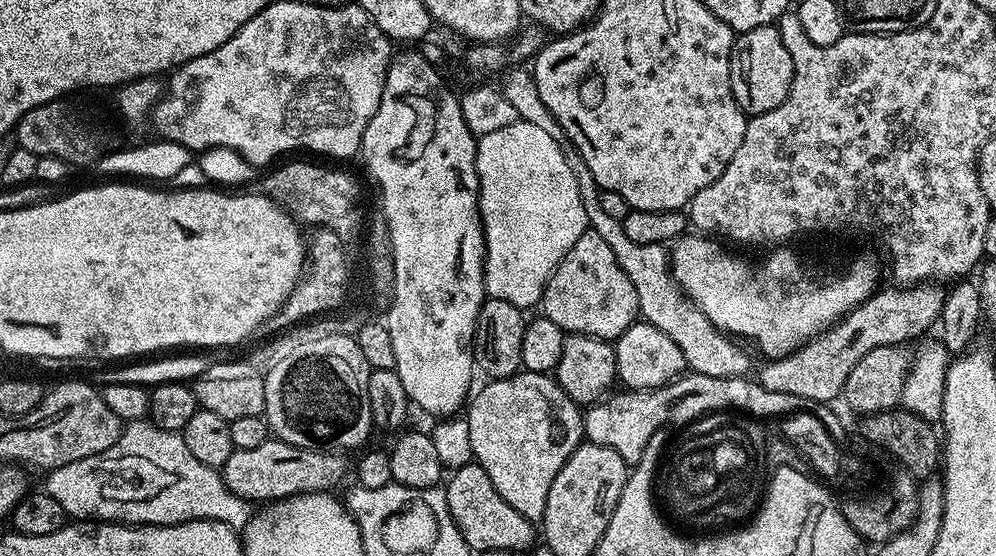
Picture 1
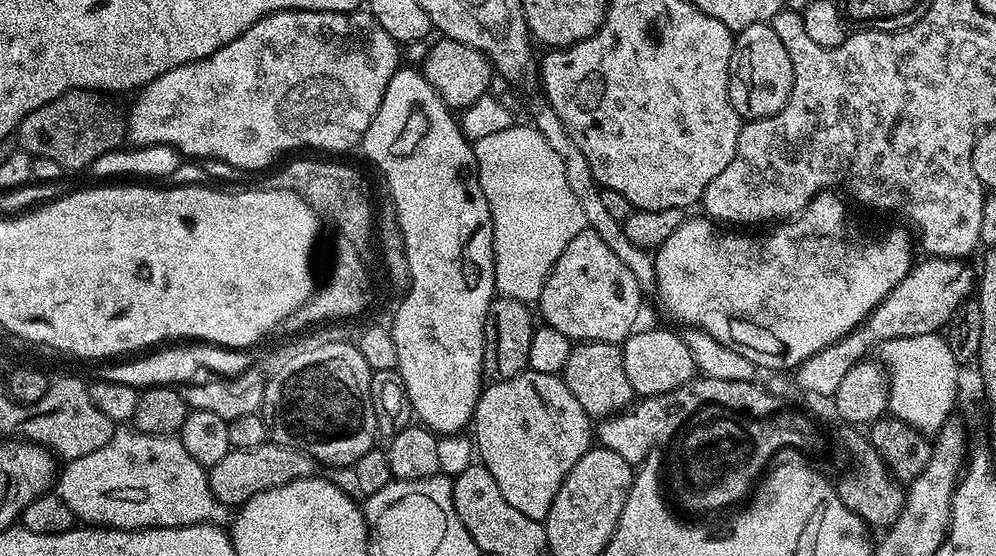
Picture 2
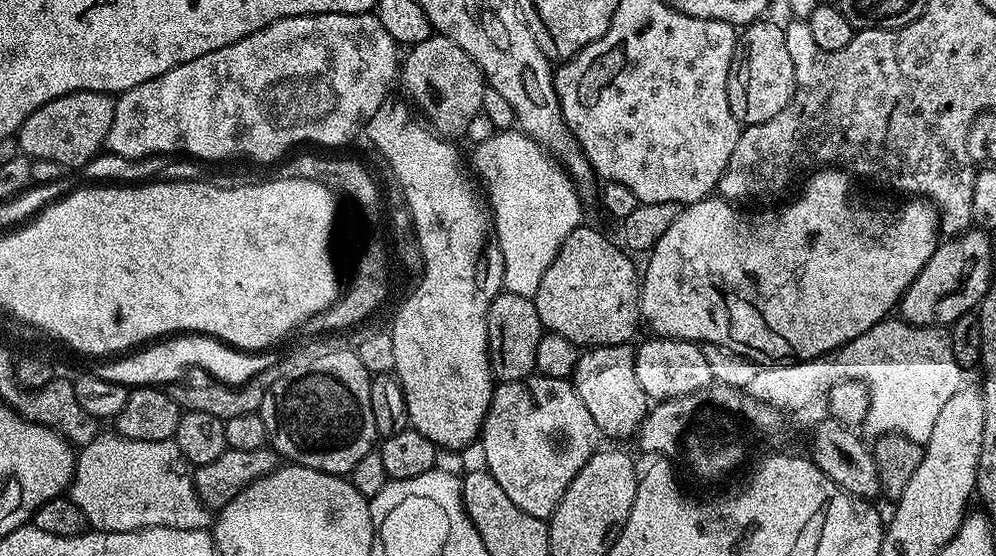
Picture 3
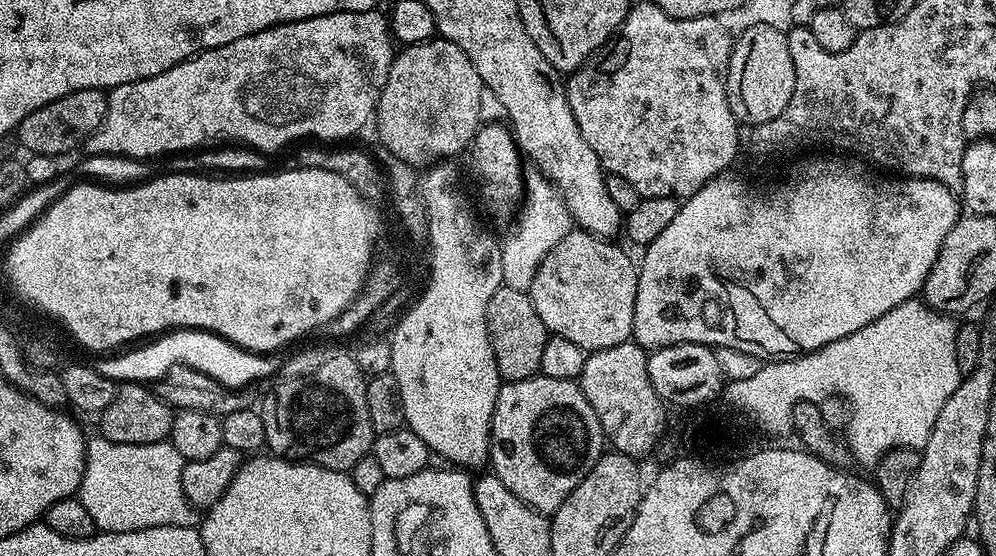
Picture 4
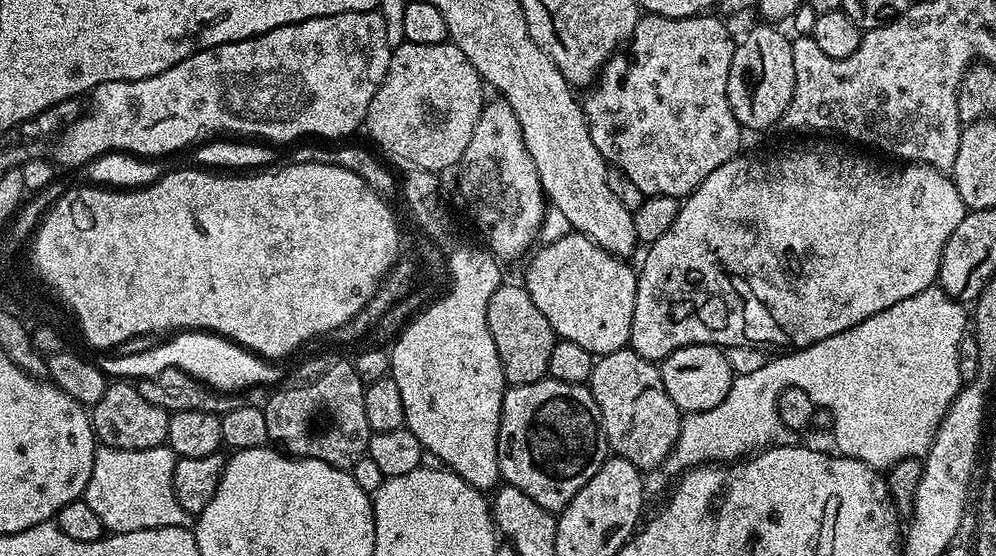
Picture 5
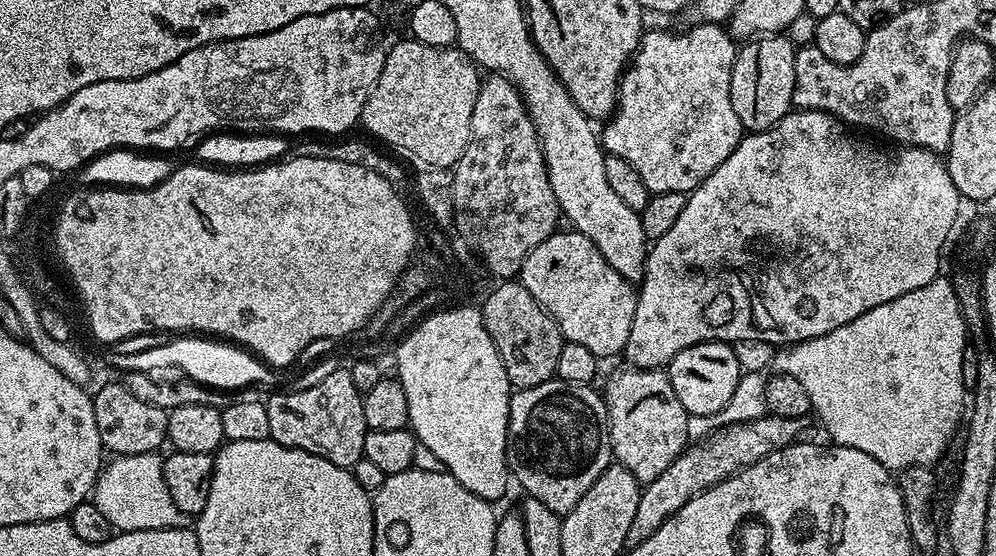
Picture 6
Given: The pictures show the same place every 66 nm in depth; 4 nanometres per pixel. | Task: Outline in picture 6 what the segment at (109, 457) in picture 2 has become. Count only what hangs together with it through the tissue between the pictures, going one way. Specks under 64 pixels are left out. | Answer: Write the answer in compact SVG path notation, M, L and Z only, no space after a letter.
M155 452L109 459L96 480L94 502L117 533L192 528L194 524L193 517L174 506L174 498L170 498L170 489L166 487L163 459Z

